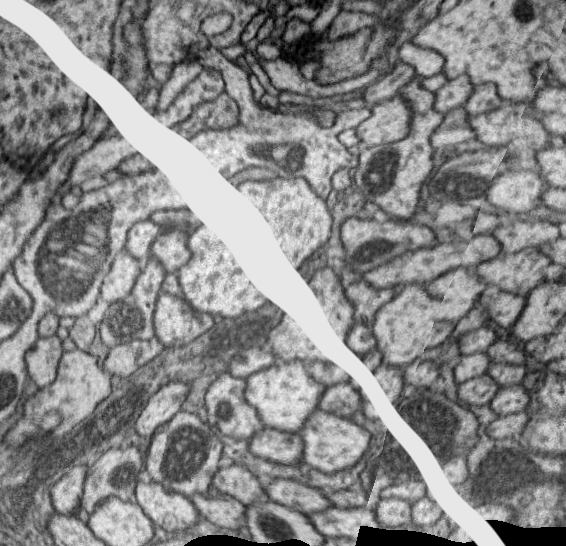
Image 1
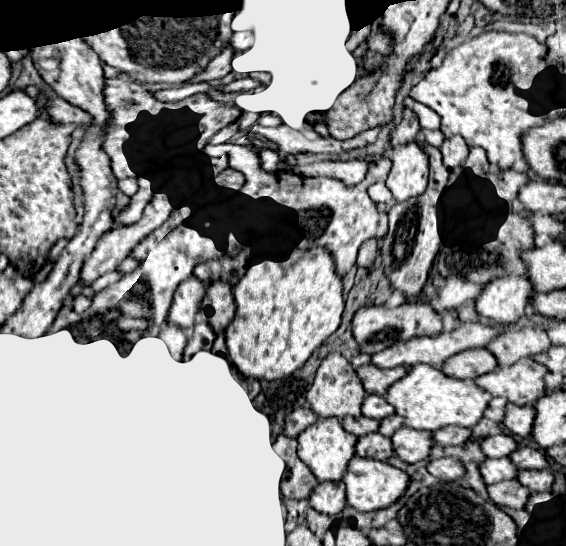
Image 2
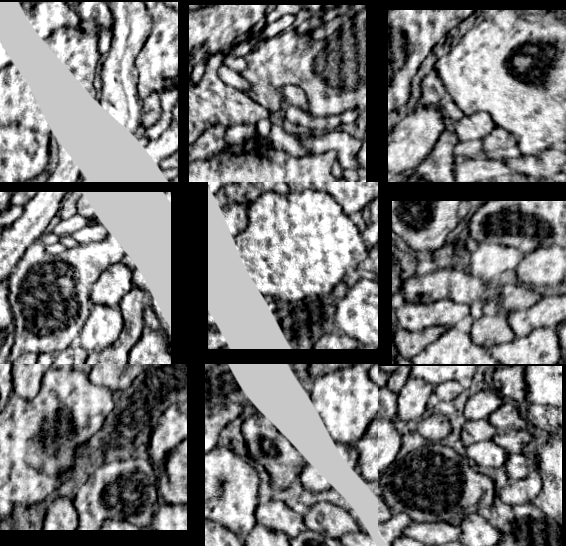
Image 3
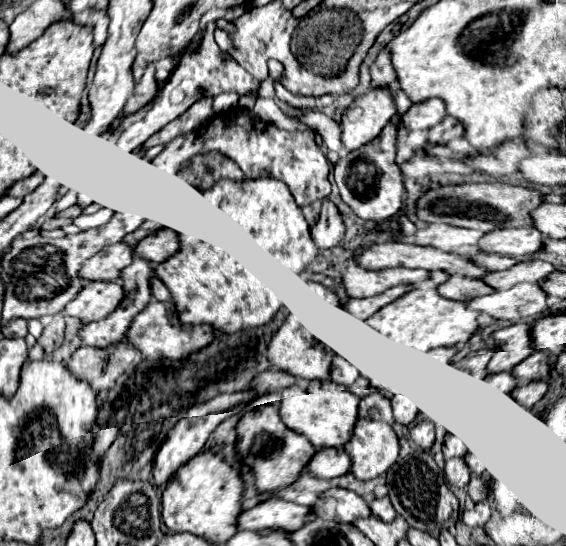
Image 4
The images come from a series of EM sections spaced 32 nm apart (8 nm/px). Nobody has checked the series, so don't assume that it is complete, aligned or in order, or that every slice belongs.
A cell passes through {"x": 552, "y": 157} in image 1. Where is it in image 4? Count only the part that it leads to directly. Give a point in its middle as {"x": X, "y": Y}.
{"x": 559, "y": 222}

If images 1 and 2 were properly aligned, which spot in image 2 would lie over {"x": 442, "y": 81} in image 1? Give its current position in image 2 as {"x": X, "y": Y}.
{"x": 443, "y": 137}

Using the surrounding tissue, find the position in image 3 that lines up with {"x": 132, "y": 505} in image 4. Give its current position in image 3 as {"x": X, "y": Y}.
{"x": 126, "y": 482}

